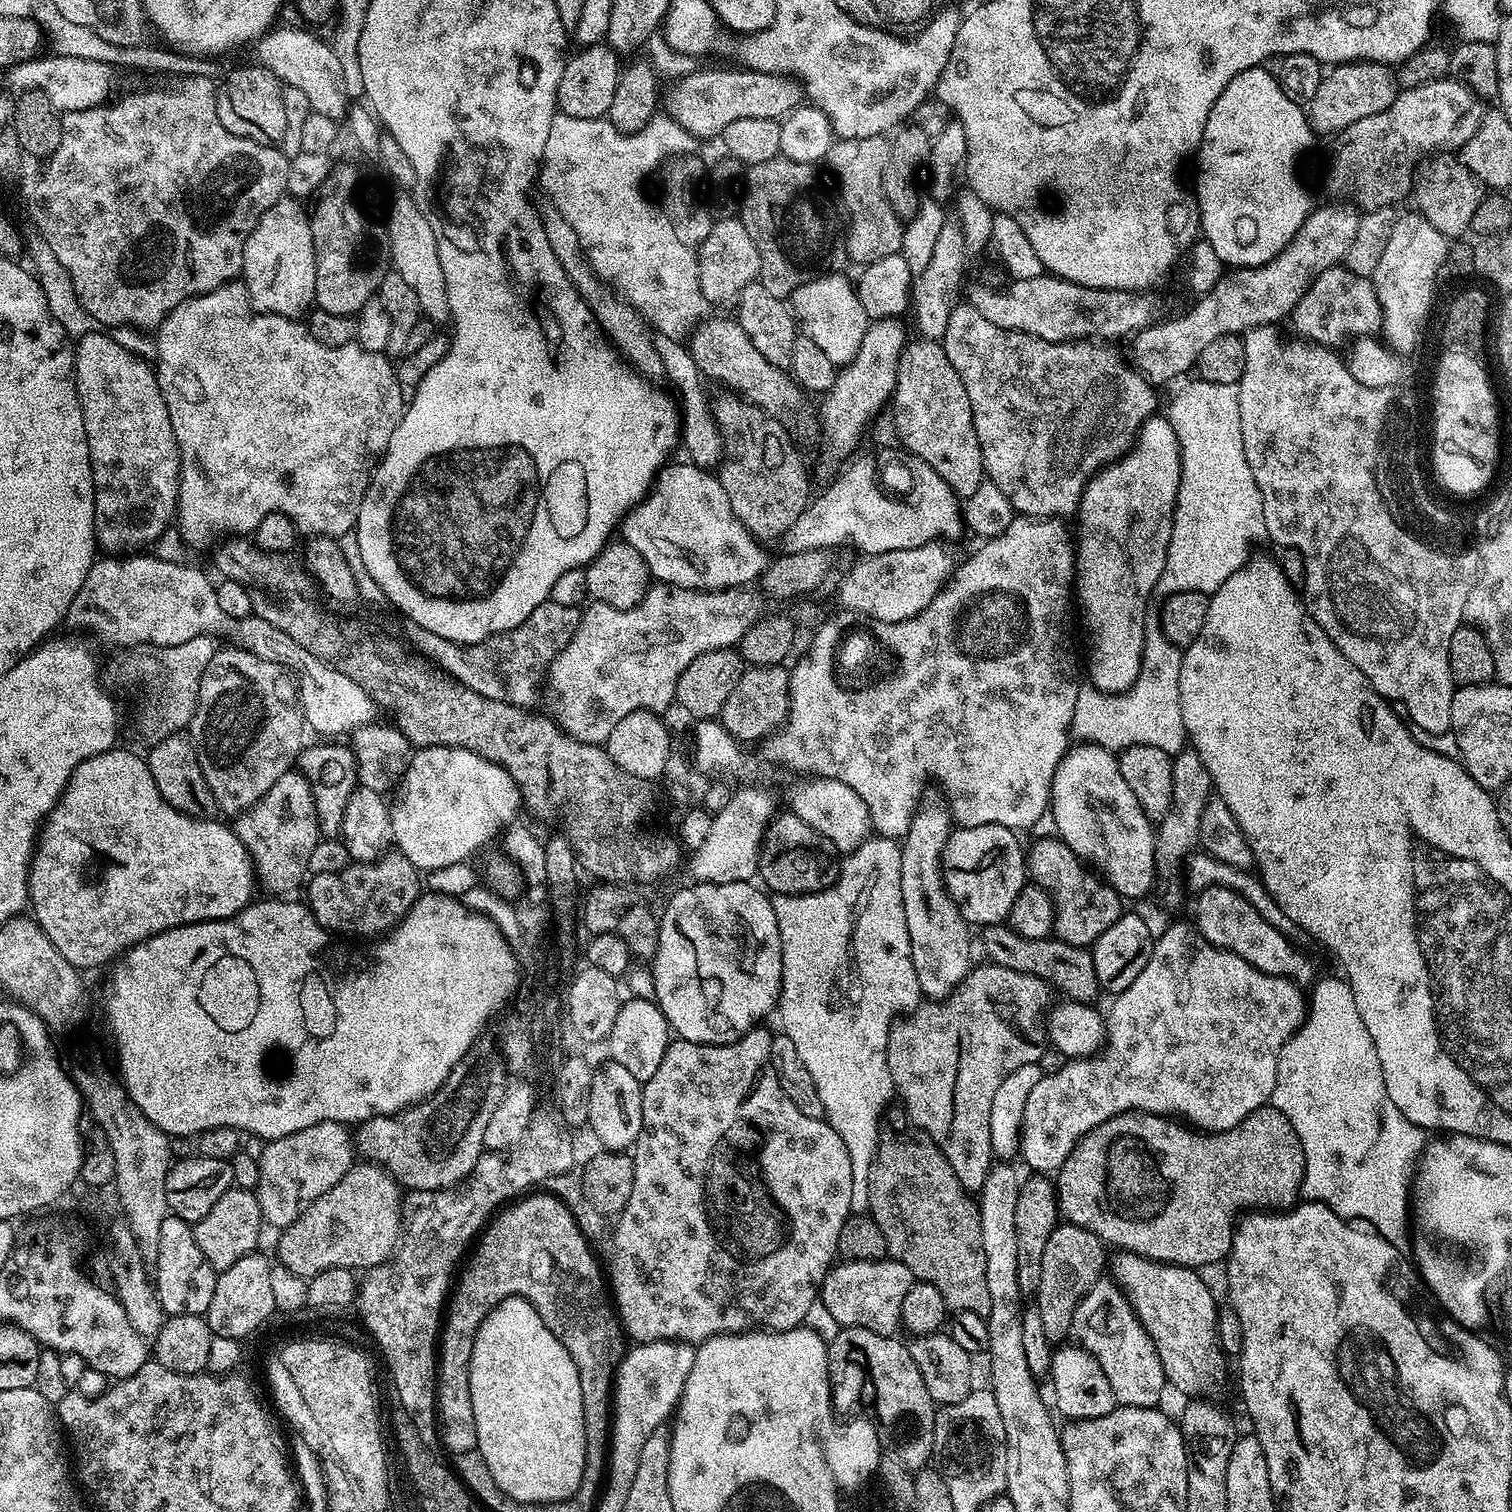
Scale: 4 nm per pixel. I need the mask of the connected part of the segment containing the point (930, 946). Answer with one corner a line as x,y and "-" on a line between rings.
925,799
912,816
910,830
903,837
900,851
902,904
910,937
911,961
914,962
921,993
932,1000
947,999
972,969
968,925
945,890
940,869
941,851
953,824
951,812
941,799

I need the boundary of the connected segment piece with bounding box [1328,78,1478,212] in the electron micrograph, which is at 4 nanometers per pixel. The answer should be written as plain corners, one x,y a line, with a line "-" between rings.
1455,78
1435,80
1422,86
1403,89
1395,102
1386,106
1386,110
1354,122
1335,137
1336,149
1333,150
1332,161
1328,164
1329,190
1336,198
1344,198
1340,196
1352,192
1351,203
1364,212
1399,205
1405,194
1415,185
1422,161
1445,147
1443,144
1455,134
1456,127
1460,124
1460,112
1474,111
1476,103
1476,93
1469,92
1466,85

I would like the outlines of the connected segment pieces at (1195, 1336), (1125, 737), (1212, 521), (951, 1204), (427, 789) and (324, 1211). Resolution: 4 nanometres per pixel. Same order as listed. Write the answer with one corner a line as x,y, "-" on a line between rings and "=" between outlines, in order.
1120,1250
1115,1254
1117,1256
1110,1260
1111,1279
1124,1291
1146,1334
1150,1334
1164,1367
1165,1381
1171,1387
1173,1384
1178,1391
1185,1392
1185,1397
1188,1398
1200,1398
1208,1393
1206,1391
1214,1391
1216,1384
1227,1378
1228,1368
1224,1365
1226,1356
1218,1343
1216,1333
1218,1301
1211,1296
1201,1273
1194,1268
1181,1268
1178,1264
1157,1264
1154,1260
1139,1256
1137,1252
=
1175,644
1168,645
1170,656
1158,650
1152,652
1156,656
1150,656
1150,650
1144,650
1138,678
1125,692
1105,695
1092,686
1081,687
1078,702
1074,702
1071,731
1077,741
1097,744
1109,750
1123,750
1130,746
1158,746
1158,750
1173,754
1183,751
1186,733
1178,690
1182,652
=
1196,378
1193,384
1188,384
1185,388
1180,388
1176,392
1176,397
1168,404
1166,415
1170,426
1174,426
1174,434
1180,439
1180,485
1176,495
1176,513
1172,519
1172,533
1170,534
1170,546
1166,554
1166,566
1162,570
1162,578
1158,585
1159,591
1164,594
1174,592
1202,592
1211,594
1216,592
1226,578
1230,578
1240,568
1244,567
1249,559
1248,551
1252,548
1255,540
1264,540
1266,533
1264,530
1264,503
1260,497
1258,486
1254,482
1254,474
1248,469
1246,454
1244,453
1244,443
1242,442
1242,426
1240,425
1240,407
1238,406
1239,387
1236,384
1212,384
1209,380
=
892,1132
889,1136
888,1133
881,1135
880,1143
876,1146
876,1157
872,1159
872,1165
868,1171
868,1212
871,1220
877,1224
878,1230
882,1232
882,1237
885,1238
886,1246
888,1247
887,1255
893,1260
902,1262
902,1266
910,1269
917,1281
934,1286
934,1290
938,1290
938,1294
942,1294
944,1304
953,1313
972,1312
974,1315
983,1318
987,1317
990,1310
990,1295
989,1287
986,1286
986,1254
980,1245
980,1220
977,1201
959,1184
950,1162
946,1162
940,1147
927,1134
908,1132
=
430,746
417,751
399,788
400,797
390,808
392,840
400,850
407,849
408,840
412,840
410,857
418,870
462,863
483,844
499,837
522,812
520,791
506,769
461,748
=
371,1162
353,1165
333,1188
312,1201
311,1204
318,1208
318,1212
314,1212
316,1222
312,1226
298,1226
298,1252
306,1256
306,1262
318,1264
314,1266
317,1270
312,1270
312,1277
331,1268
367,1270
385,1263
401,1243
401,1203
402,1185
386,1169

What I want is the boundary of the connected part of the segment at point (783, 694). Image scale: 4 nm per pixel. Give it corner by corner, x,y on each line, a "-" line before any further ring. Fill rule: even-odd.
747,667
740,676
730,698
723,704
720,721
737,740
746,743
769,737
786,721
789,710
789,669
774,667

